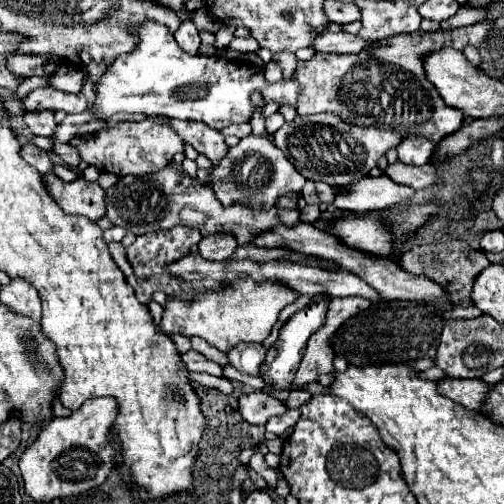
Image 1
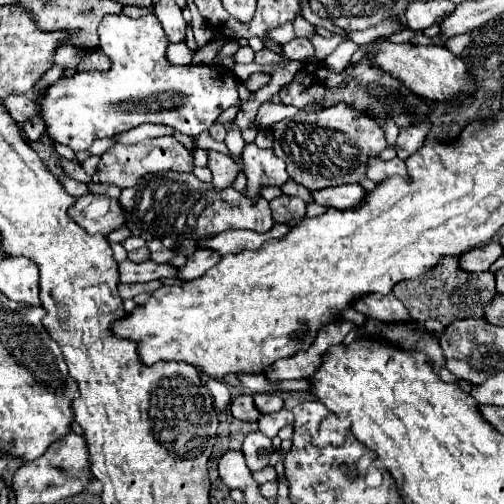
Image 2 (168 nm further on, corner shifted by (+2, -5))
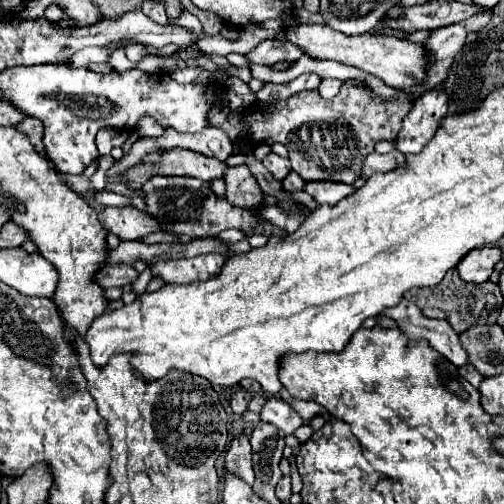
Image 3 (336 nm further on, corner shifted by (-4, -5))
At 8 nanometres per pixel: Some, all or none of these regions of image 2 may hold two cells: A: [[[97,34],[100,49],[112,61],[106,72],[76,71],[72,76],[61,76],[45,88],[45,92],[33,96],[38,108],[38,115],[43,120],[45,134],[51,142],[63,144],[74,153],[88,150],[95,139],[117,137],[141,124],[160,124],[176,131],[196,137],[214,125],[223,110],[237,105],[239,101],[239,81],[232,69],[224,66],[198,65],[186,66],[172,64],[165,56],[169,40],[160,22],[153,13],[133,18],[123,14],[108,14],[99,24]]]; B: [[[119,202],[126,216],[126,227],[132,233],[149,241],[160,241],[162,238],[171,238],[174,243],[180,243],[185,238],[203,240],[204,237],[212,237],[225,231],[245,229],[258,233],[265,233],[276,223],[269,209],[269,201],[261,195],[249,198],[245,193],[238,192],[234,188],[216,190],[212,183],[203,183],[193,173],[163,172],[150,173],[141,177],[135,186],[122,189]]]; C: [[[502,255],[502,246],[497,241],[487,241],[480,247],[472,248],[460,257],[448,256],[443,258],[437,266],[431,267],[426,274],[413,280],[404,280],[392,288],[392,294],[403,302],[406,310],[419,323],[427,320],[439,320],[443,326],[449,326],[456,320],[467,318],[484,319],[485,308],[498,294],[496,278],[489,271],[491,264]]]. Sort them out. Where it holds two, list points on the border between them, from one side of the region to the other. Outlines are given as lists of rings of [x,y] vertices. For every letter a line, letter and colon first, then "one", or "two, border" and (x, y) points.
A: one
B: one
C: two, border (458, 257), (459, 266), (466, 271), (488, 271)

